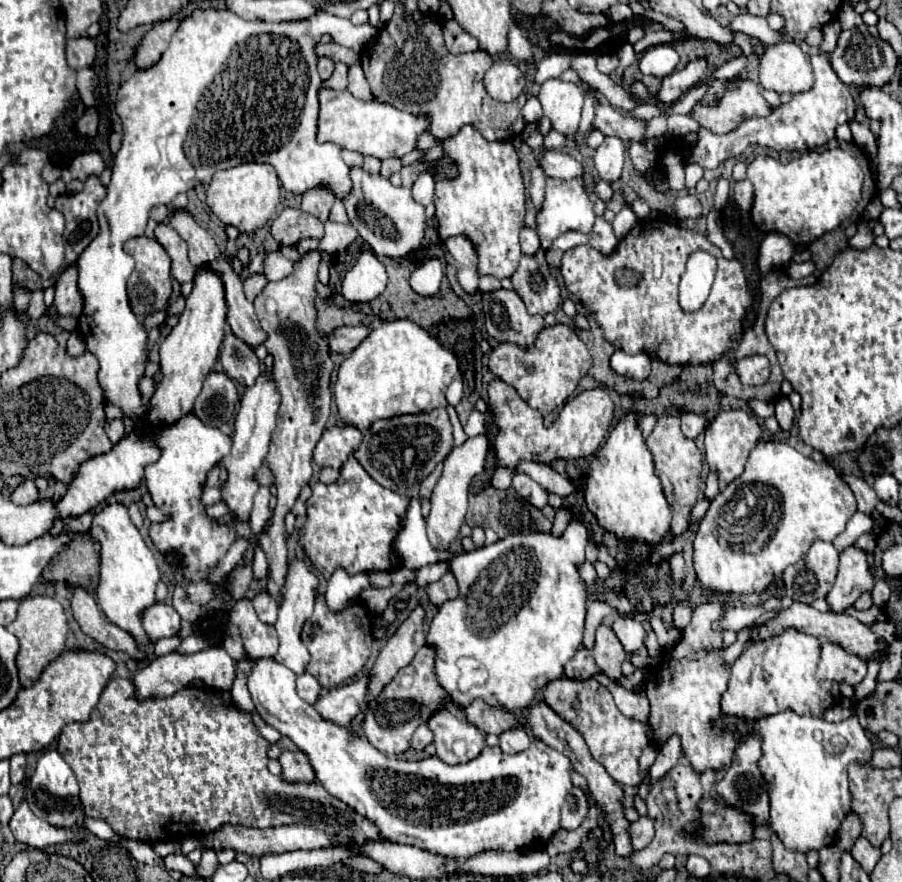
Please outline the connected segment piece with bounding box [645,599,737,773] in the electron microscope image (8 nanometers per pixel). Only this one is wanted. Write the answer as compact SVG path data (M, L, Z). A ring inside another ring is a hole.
M711 599L703 601L695 609L691 623L683 629L681 641L675 645L673 651L667 653L663 665L659 665L657 669L657 677L661 679L659 685L649 683L645 691L651 703L649 723L645 725L647 735L653 737L659 745L663 745L671 735L679 735L683 755L689 759L689 765L697 773L703 773L707 769L721 771L731 767L731 757L737 747L737 737L733 731L717 733L709 727L711 719L723 715L719 701L727 689L729 679L729 669L721 661L723 651L707 651L711 645L717 645L717 649L721 647L721 633L711 631L711 623L723 613L723 609L727 607Z

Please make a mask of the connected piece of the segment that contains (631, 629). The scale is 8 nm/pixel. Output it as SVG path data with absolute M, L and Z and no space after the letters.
M619 617L613 623L613 631L617 635L617 639L621 641L623 649L627 653L637 653L643 647L643 639L645 639L645 629L639 621L627 619L627 617Z

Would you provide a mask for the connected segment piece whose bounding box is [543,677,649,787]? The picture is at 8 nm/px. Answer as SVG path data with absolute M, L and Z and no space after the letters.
M561 677L555 683L549 683L543 695L545 703L583 735L593 759L599 761L615 781L633 787L639 785L639 755L649 745L649 739L645 735L643 723L621 715L609 689L599 685L595 679L577 681Z

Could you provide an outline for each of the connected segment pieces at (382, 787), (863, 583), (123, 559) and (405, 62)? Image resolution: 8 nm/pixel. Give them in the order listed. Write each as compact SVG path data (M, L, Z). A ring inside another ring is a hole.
M275 659L255 661L253 673L247 679L249 693L253 697L259 715L275 727L281 735L287 735L301 751L307 751L315 775L321 785L351 809L375 819L383 837L395 843L415 845L419 849L447 855L447 857L473 857L483 851L519 851L519 849L545 849L555 831L561 829L561 805L573 791L569 757L547 747L535 739L531 747L519 755L505 755L499 747L485 747L481 755L463 765L447 765L439 757L427 757L423 761L403 761L387 757L367 739L353 737L353 729L323 719L313 705L305 703L295 691L295 673L287 667L279 667Z
M849 547L841 553L841 565L837 573L837 581L829 591L829 609L833 613L847 611L855 599L873 589L873 577L867 563L867 553L855 547Z
M113 503L97 511L93 515L89 537L101 545L97 603L105 611L107 619L117 627L129 631L137 643L149 643L147 635L143 635L143 625L139 615L143 609L155 603L155 585L159 583L161 573L153 553L145 545L137 527L131 523L129 509L121 503Z
M425 17L425 23L415 29L403 19L401 25L389 23L379 31L375 45L361 51L361 67L377 101L389 103L413 115L425 115L431 121L431 133L437 139L453 137L463 125L473 125L487 141L503 141L521 135L525 121L521 107L527 97L519 95L513 103L499 103L491 99L483 87L483 75L493 59L485 51L451 55L445 49L441 23ZM439 57L441 57L441 85L439 85Z

